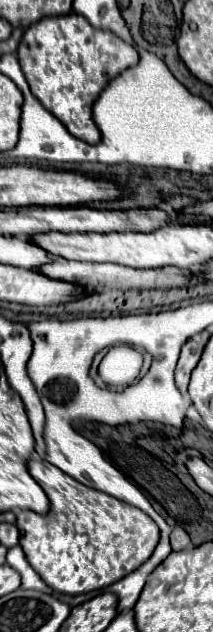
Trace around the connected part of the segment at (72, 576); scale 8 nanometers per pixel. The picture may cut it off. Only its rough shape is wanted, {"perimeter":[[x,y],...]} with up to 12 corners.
{"perimeter":[[79,484],[17,514],[49,588],[85,594],[149,560],[145,512]]}

